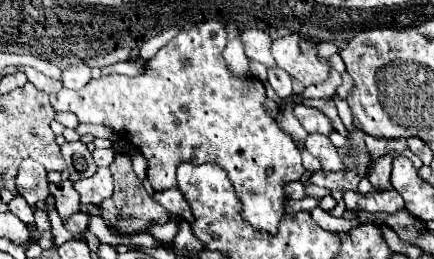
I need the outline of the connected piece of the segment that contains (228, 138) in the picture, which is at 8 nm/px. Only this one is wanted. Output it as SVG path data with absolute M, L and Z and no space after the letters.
M216 20L194 24L192 28L182 30L174 40L168 42L168 46L148 60L144 74L136 78L110 74L90 80L82 90L62 88L60 92L50 94L50 104L58 112L76 114L82 124L104 124L114 128L122 140L130 142L148 160L148 180L156 192L176 188L176 168L182 162L212 162L222 166L228 172L236 196L244 206L244 220L250 226L260 226L260 230L276 234L276 226L284 216L284 184L300 180L304 174L300 152L296 146L292 146L292 138L278 126L278 122L266 114L264 84L256 78L242 80L226 68L222 58L224 46L224 24Z

